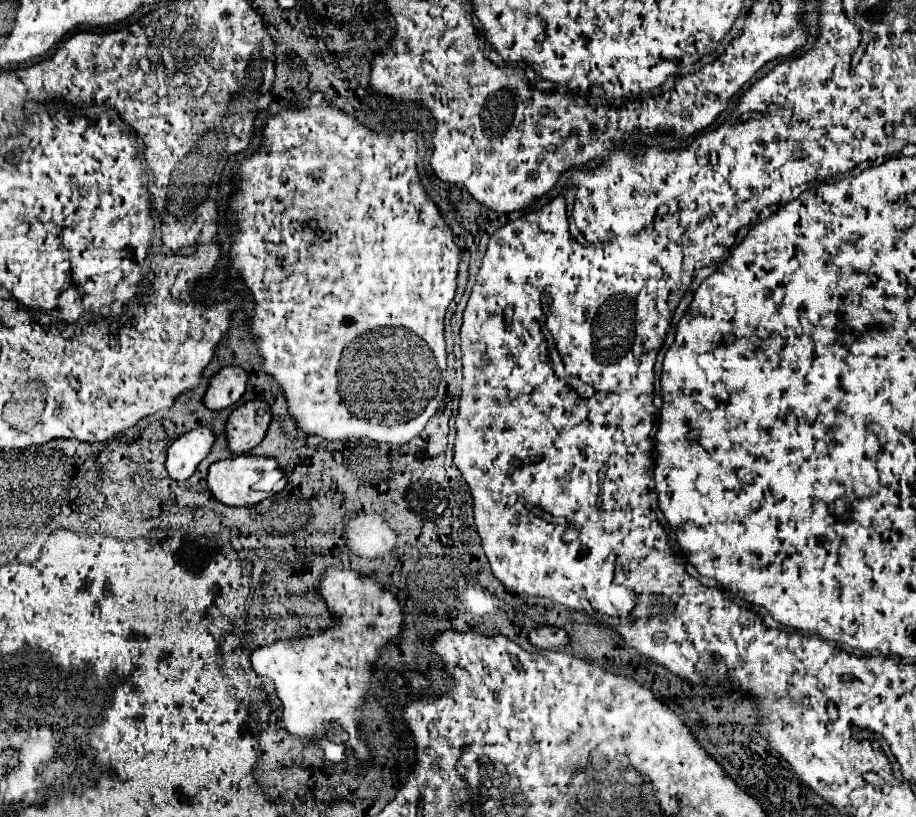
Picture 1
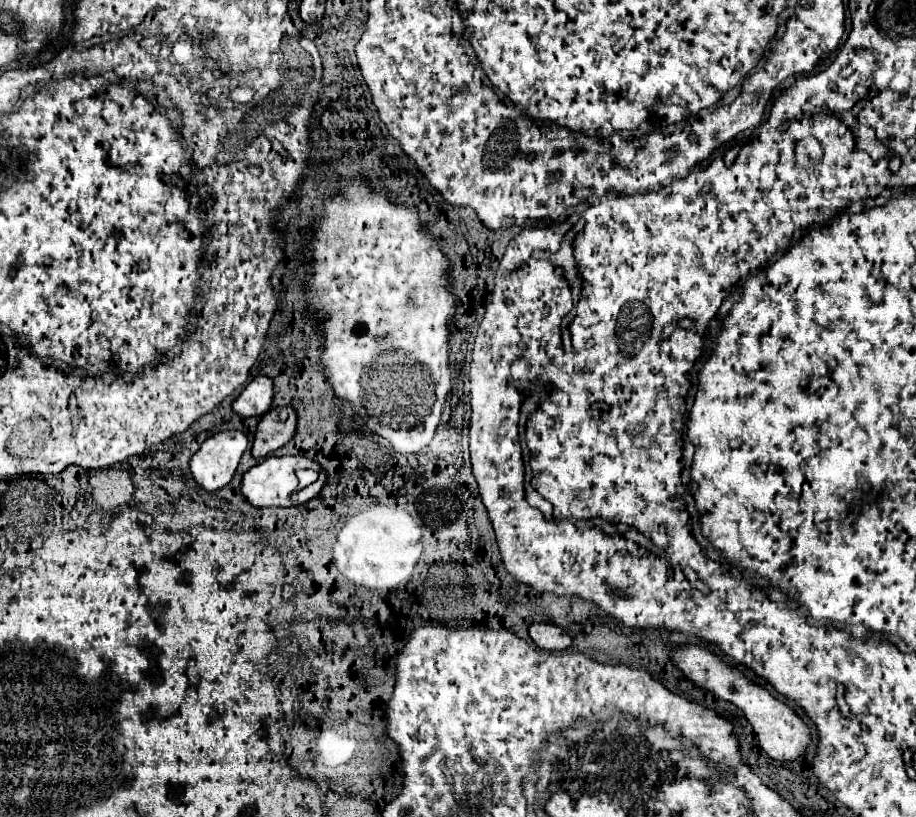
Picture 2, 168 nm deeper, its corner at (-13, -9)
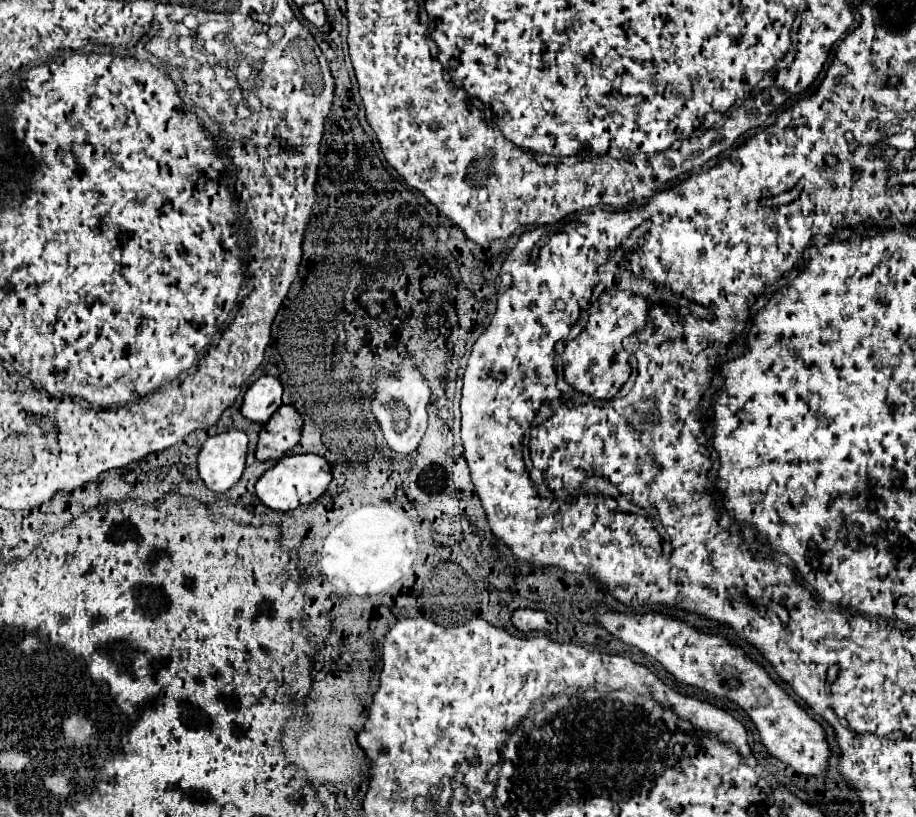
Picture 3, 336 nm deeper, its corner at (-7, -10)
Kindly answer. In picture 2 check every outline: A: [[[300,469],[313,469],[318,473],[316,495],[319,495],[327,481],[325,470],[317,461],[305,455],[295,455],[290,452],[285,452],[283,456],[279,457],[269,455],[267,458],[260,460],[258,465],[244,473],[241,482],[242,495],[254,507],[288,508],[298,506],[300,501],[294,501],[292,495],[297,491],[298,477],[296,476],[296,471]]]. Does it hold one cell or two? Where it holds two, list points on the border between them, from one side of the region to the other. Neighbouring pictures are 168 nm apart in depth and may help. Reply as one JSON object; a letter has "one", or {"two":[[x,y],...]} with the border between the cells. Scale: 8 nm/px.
{"A":"one"}

